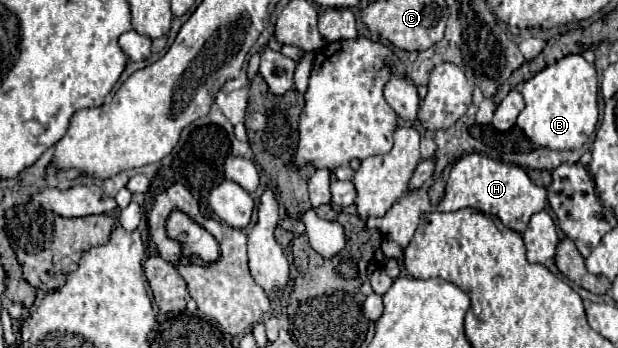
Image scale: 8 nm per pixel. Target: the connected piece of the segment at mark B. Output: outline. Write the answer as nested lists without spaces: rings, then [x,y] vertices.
[[[566,55],[554,65],[520,85],[526,107],[518,115],[518,127],[530,137],[534,145],[554,151],[576,149],[594,133],[598,123],[598,75],[592,63],[582,55]]]

